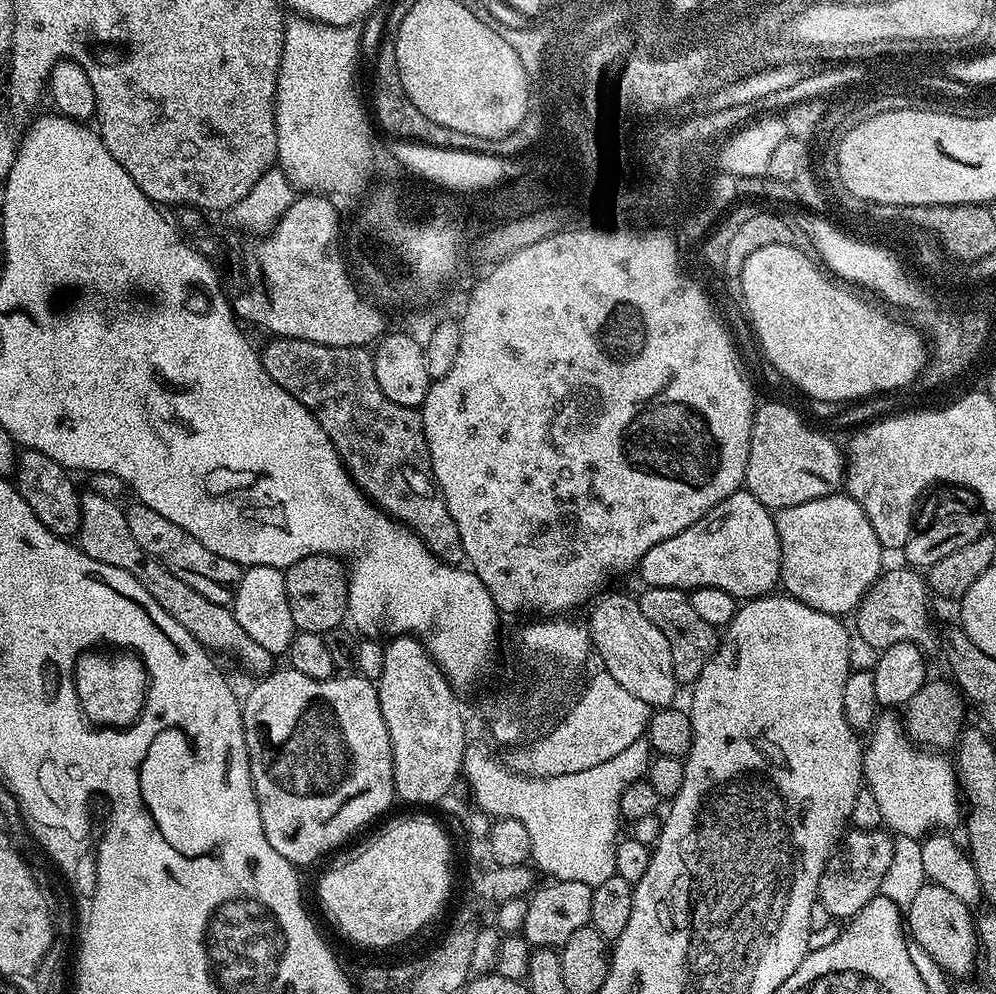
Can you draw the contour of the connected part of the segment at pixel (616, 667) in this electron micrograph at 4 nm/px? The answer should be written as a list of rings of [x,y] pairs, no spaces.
[[[606,596],[592,610],[592,617],[586,620],[586,627],[590,637],[591,647],[600,655],[603,671],[610,674],[630,694],[642,698],[653,709],[667,708],[678,691],[678,685],[674,678],[674,662],[670,658],[670,642],[666,642],[666,634],[642,614],[639,599],[628,596]]]

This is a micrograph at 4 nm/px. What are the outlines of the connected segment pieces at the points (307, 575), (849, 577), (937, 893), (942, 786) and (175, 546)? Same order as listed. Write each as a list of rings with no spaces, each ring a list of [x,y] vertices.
[[[314,554],[283,569],[286,602],[290,602],[290,618],[302,632],[326,633],[345,623],[348,615],[348,572],[343,559]]]
[[[847,494],[823,496],[775,513],[778,542],[782,550],[780,584],[787,595],[822,614],[841,618],[855,613],[885,567],[885,549],[874,534],[874,526]]]
[[[926,882],[922,886],[922,890],[918,890],[918,894],[914,894],[914,902],[910,902],[906,905],[906,932],[911,938],[911,941],[915,944],[922,946],[922,950],[926,950],[926,954],[930,954],[930,958],[934,958],[934,962],[938,962],[938,966],[946,973],[949,977],[955,978],[955,976],[960,976],[956,978],[964,978],[968,971],[976,964],[976,952],[978,956],[978,949],[980,948],[980,938],[978,935],[978,924],[974,919],[972,920],[973,909],[966,902],[962,902],[962,898],[958,898],[955,894],[950,894],[950,890],[942,890],[942,886],[937,884]]]
[[[892,716],[877,719],[872,741],[867,741],[864,750],[867,795],[872,795],[881,818],[896,836],[923,838],[937,830],[952,830],[962,820],[962,796],[953,761],[939,751],[921,750],[902,731],[901,721]]]
[[[139,502],[127,509],[130,534],[134,534],[134,542],[142,546],[146,555],[154,557],[174,578],[182,578],[186,586],[198,590],[202,598],[210,598],[210,602],[231,605],[236,596],[236,588],[242,575],[241,565],[235,564],[230,558],[222,558],[222,554],[214,554],[214,550],[206,550],[198,538],[186,534],[182,526],[174,526],[170,518],[162,518],[158,510],[150,510],[150,506]]]

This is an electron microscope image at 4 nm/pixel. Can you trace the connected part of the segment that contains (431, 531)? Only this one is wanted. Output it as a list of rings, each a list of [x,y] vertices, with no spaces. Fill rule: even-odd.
[[[305,340],[269,341],[262,348],[266,374],[316,415],[364,495],[392,519],[412,529],[439,560],[463,565],[462,538],[432,476],[422,418],[417,409],[398,406],[382,394],[382,386],[374,378],[372,352],[368,348],[322,346]]]

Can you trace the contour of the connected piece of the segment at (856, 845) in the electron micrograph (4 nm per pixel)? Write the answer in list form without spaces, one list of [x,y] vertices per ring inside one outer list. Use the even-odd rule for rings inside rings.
[[[860,828],[857,832],[851,832],[836,845],[836,851],[822,870],[816,891],[822,906],[826,906],[826,910],[830,910],[834,918],[856,916],[858,910],[866,906],[866,902],[880,895],[882,878],[886,878],[886,869],[890,867],[894,850],[894,839],[887,831],[875,832],[872,828]]]

